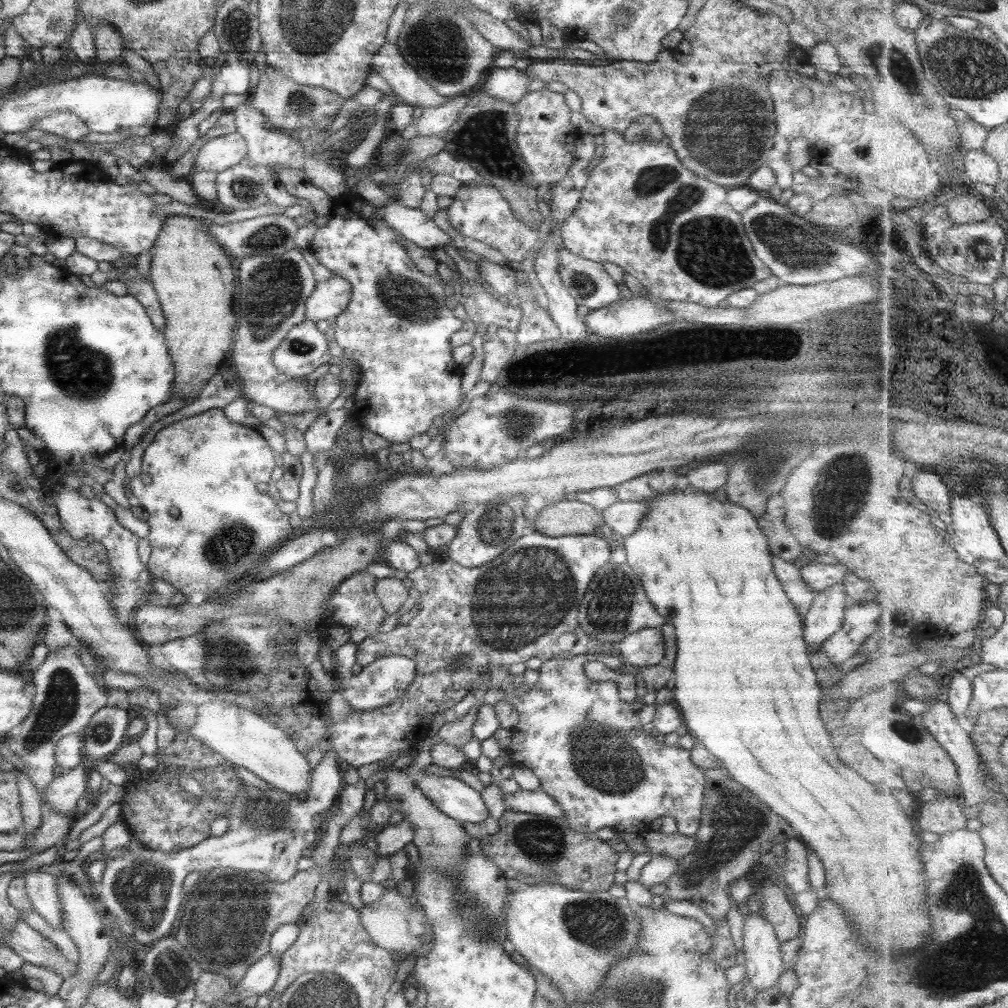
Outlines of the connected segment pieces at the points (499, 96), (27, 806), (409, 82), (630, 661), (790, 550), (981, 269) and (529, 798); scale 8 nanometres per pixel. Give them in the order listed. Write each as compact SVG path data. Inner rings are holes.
M492 66L486 70L484 77L482 92L495 100L513 104L527 93L525 88L529 83L528 78L513 67L502 69Z
M13 769L15 775L19 800L20 811L22 816L22 826L20 834L33 833L37 826L41 826L42 819L42 800L38 790L34 784L29 780L27 775L21 771Z
M384 42L378 48L371 59L370 67L388 84L396 102L417 108L437 108L445 104L447 98L435 92L435 89L406 63L392 43Z
M659 627L627 634L614 646L629 669L653 666L663 658L664 642Z
M774 494L767 498L766 508L761 516L756 518L758 529L763 533L768 549L773 557L793 564L803 562L801 551L796 538L784 527L783 500Z
M945 203L923 211L920 218L924 223L922 236L928 244L927 254L945 271L964 276L967 282L981 284L993 284L1001 276L1003 254L1007 246L1007 232L1001 226L993 221L957 224L950 217Z
M519 789L513 794L502 794L504 808L522 812L523 814L534 814L537 816L561 817L561 807L548 794L542 790L528 791Z

